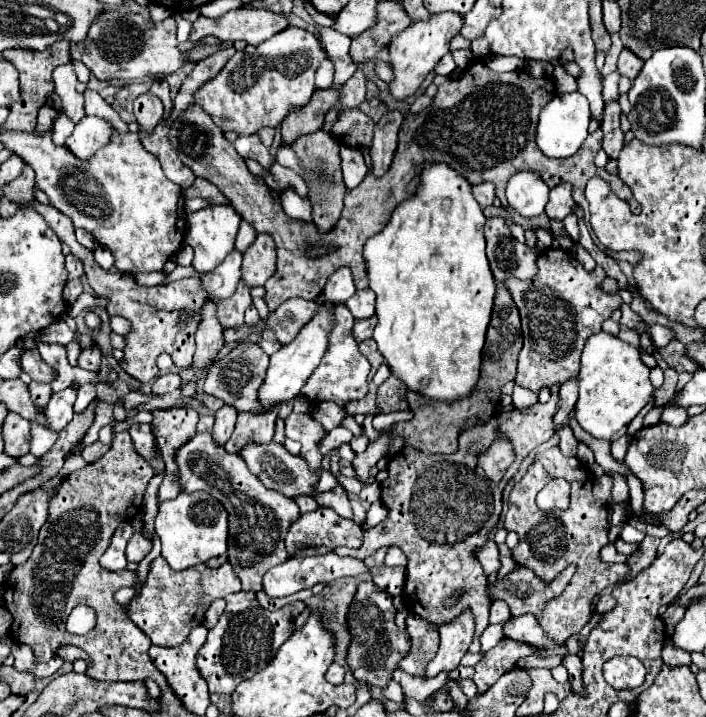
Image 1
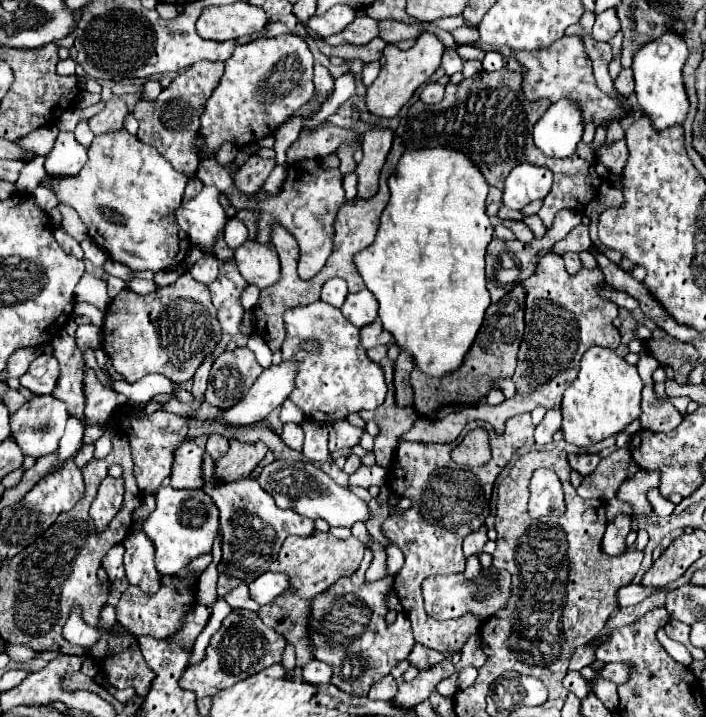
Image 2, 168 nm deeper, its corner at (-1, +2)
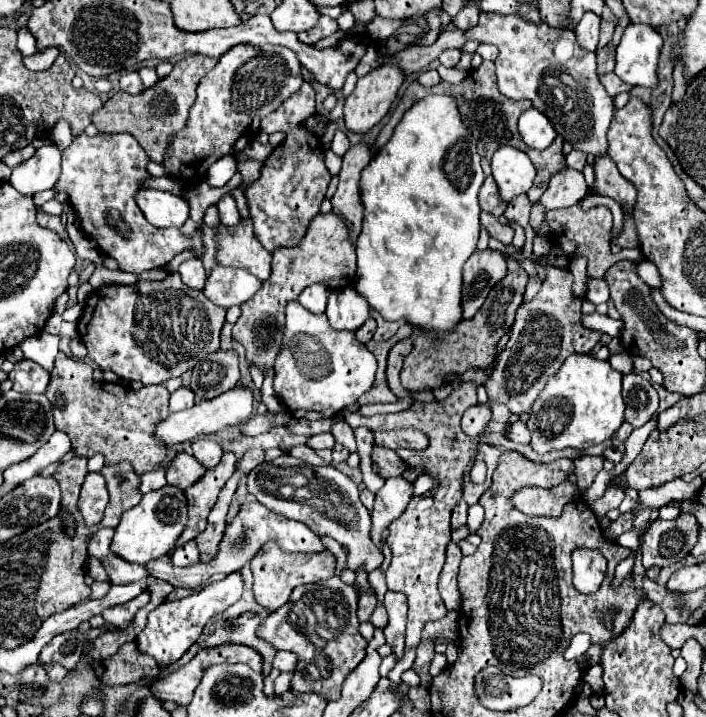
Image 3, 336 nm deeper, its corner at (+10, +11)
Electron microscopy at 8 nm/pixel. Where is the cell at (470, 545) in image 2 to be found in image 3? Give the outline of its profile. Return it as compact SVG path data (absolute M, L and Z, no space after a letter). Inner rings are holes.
M461 499L455 507L453 507L453 513L451 513L451 527L453 529L457 529L457 527L461 527L461 525L465 525L467 523L467 503L465 503L465 499Z

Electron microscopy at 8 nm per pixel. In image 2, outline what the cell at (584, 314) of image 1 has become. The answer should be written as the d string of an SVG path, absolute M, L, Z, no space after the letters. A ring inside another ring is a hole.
M548 252L538 260L536 274L520 284L526 288L526 332L518 352L518 368L512 376L518 390L516 398L504 400L498 406L480 404L468 410L450 412L440 422L424 422L424 418L418 418L411 430L399 440L452 442L472 420L486 420L496 428L496 432L502 432L504 422L516 414L532 412L536 406L560 406L564 390L576 378L580 370L580 358L590 346L598 344L612 350L618 348L620 332L612 324L612 320L618 316L618 306L600 296L600 288L606 284L600 268L580 268L574 276L570 276L562 256Z

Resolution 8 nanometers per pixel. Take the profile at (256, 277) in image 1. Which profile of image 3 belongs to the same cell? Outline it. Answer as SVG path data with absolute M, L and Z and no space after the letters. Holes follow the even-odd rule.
M241 219L233 227L219 225L215 259L219 265L245 269L259 281L267 281L271 275L271 253L255 237L251 219Z

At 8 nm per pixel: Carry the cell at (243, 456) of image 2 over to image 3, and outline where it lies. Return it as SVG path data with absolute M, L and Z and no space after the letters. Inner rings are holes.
M225 453L215 469L209 469L205 473L205 477L201 477L201 481L197 481L197 485L193 485L185 491L189 519L187 519L187 525L185 525L181 537L177 539L177 545L171 551L175 551L183 543L195 539L201 531L205 531L207 515L213 509L221 487L227 483L227 479L233 475L233 471L235 471L235 455Z

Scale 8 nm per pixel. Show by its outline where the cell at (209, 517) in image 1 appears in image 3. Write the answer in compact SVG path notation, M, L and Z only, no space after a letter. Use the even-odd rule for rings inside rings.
M165 485L157 491L145 493L139 505L123 513L119 525L115 527L115 535L111 539L109 549L111 553L115 553L117 557L129 563L145 565L147 561L159 559L173 549L177 537L185 529L185 521L187 521L187 505L185 505L183 491L173 485Z

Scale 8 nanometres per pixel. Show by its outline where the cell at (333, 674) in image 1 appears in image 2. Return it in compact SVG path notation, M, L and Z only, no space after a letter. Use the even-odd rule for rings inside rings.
M312 660L304 666L302 672L304 678L308 678L308 682L316 682L316 684L328 684L332 678L332 668L326 662L320 660Z

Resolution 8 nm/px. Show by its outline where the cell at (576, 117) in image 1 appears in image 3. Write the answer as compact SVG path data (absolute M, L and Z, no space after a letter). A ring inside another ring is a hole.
M527 109L519 117L517 131L519 131L525 145L529 145L531 149L539 149L539 151L547 149L557 135L553 125L549 123L549 119L537 109Z

